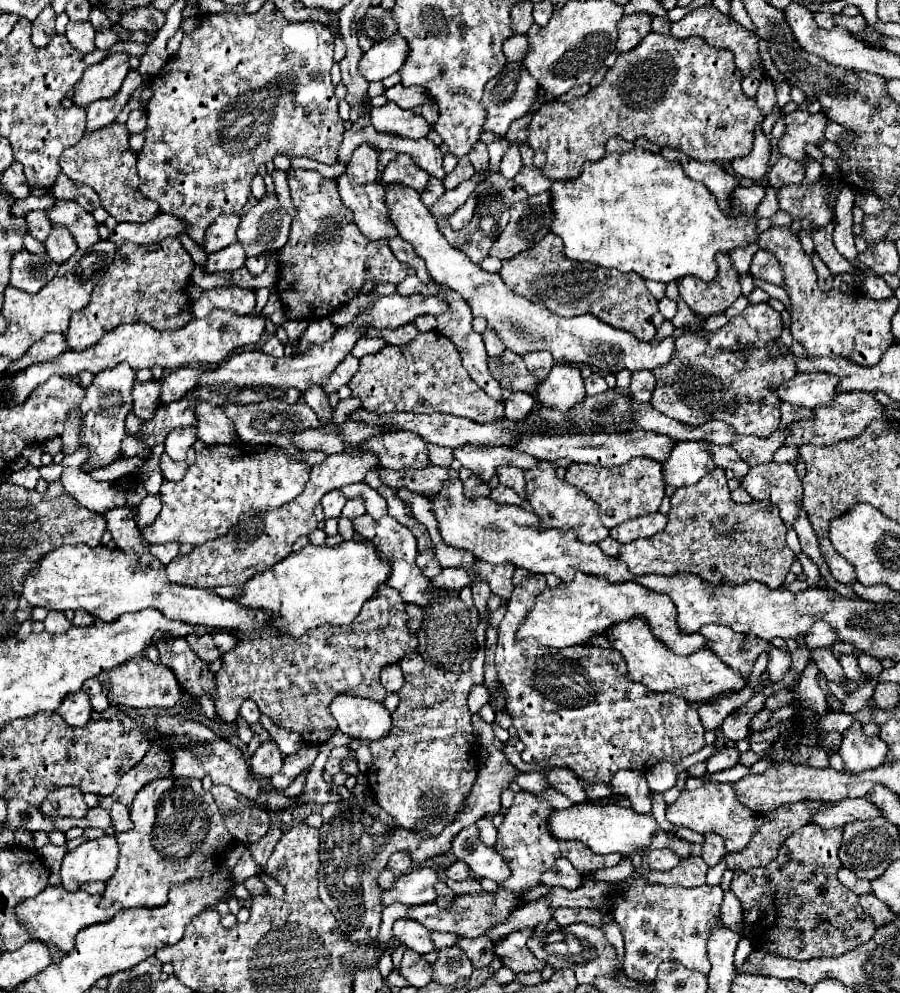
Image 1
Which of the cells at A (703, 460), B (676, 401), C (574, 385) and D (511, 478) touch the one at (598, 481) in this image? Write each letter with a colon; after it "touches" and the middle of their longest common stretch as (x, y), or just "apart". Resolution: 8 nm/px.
A: touches (663, 475)
B: apart
C: apart
D: apart

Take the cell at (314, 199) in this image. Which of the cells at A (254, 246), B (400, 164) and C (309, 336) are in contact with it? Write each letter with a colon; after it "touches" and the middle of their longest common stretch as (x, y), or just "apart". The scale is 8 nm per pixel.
A: touches (287, 238)
B: apart
C: touches (318, 319)

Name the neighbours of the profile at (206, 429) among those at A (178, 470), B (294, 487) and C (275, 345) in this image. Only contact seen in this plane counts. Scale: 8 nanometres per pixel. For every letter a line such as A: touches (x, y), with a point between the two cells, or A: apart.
A: apart
B: touches (222, 444)
C: apart

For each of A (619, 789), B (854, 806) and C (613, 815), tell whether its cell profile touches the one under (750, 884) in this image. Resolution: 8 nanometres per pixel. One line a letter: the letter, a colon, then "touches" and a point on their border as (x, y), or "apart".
A: apart
B: touches (826, 826)
C: apart

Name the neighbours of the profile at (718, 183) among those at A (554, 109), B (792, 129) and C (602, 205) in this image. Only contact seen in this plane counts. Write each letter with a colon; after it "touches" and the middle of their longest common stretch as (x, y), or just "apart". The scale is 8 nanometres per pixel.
A: touches (698, 159)
B: apart
C: touches (704, 184)

